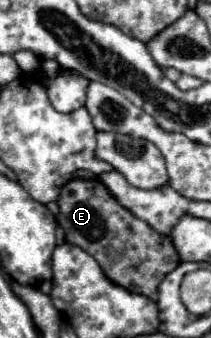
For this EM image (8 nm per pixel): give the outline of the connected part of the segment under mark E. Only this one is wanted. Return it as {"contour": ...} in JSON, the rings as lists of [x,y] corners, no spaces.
{"contour":[[[72,179],[64,185],[64,193],[60,193],[58,199],[60,205],[60,215],[58,215],[58,223],[66,233],[66,241],[72,245],[78,245],[80,249],[84,249],[86,253],[90,253],[104,269],[104,273],[118,285],[142,293],[150,299],[156,301],[156,291],[160,281],[164,279],[166,273],[170,273],[172,269],[178,267],[180,257],[170,241],[170,237],[154,231],[152,227],[148,227],[148,223],[136,219],[126,207],[122,207],[114,195],[104,187],[104,183],[100,179]]]}

